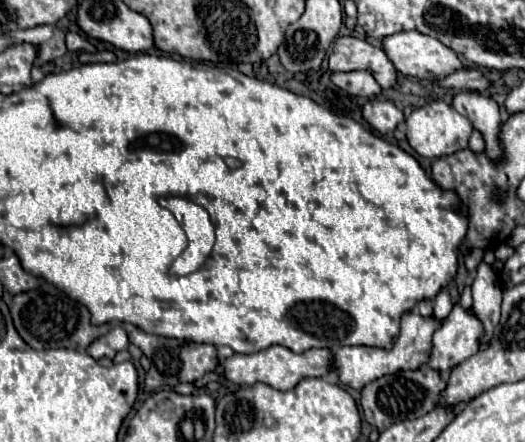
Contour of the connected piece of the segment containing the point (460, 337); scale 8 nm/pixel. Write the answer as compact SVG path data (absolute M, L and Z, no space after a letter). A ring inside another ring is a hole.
M461 303L453 305L449 317L433 335L433 351L427 365L445 375L457 363L477 353L481 335L483 323L475 311L465 309Z

